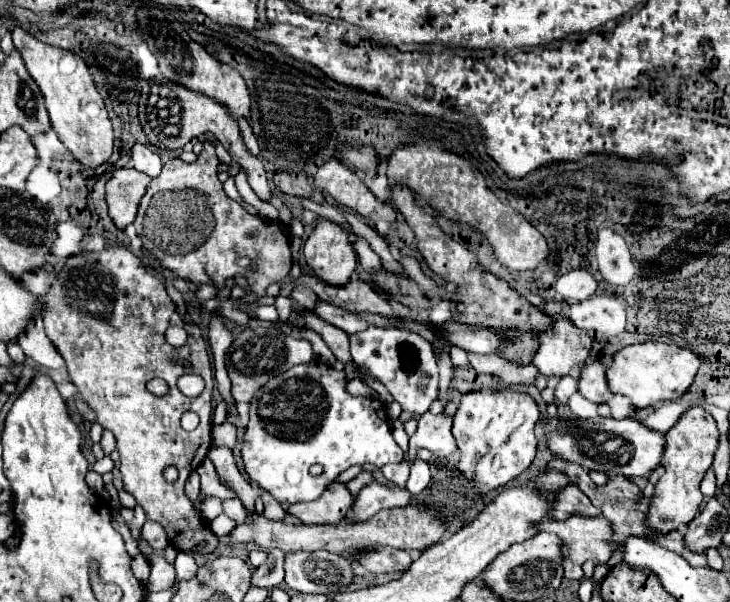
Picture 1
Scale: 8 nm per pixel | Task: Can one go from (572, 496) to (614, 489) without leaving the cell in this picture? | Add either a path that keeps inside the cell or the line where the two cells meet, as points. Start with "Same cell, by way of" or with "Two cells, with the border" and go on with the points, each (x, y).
Two cells, with the border (572, 483), (575, 483), (576, 487), (579, 487), (588, 496), (588, 499), (602, 511), (602, 516)

